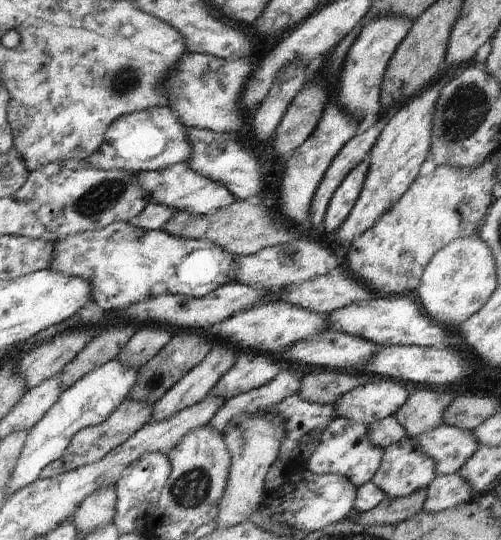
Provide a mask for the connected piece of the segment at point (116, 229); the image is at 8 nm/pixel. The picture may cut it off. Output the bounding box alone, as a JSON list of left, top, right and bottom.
[49,221,236,311]

